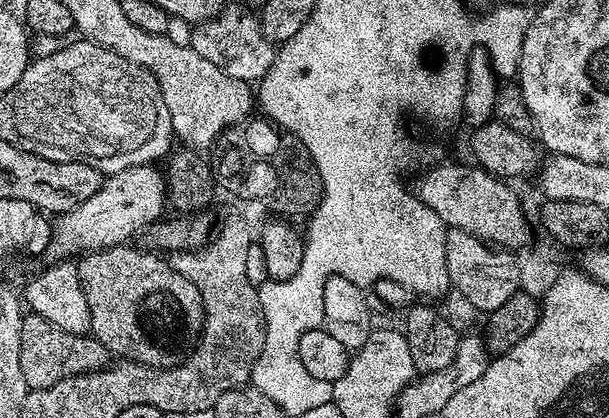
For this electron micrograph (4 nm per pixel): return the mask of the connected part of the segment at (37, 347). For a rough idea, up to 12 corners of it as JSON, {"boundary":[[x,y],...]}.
{"boundary":[[25,315],[22,375],[29,389],[95,372],[109,360],[95,336]]}

